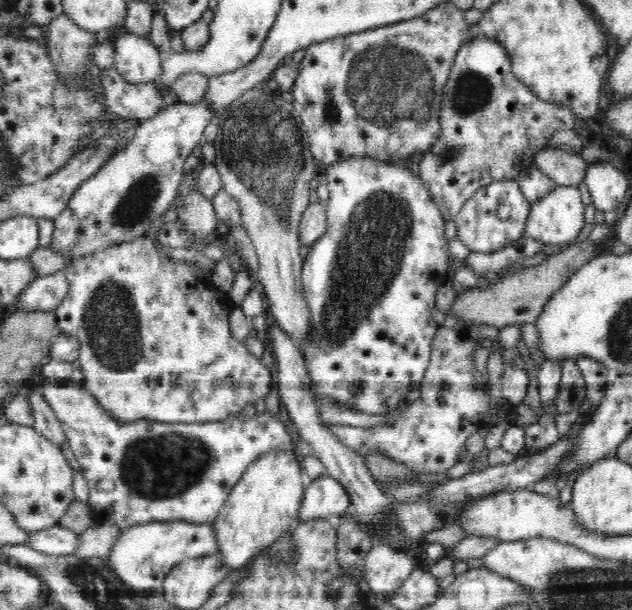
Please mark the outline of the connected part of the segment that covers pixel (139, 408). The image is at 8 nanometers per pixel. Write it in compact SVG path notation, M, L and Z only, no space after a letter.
M148 236L135 238L131 241L126 241L117 245L109 246L107 249L95 252L94 254L88 255L87 257L82 257L81 259L76 259L74 262L71 262L65 269L66 278L68 279L69 289L68 294L64 296L63 301L56 308L57 322L60 327L60 332L74 336L78 339L80 350L79 355L77 356L78 360L80 360L81 371L83 372L85 379L82 381L82 385L86 387L86 390L90 391L92 397L96 397L96 401L102 405L102 408L106 410L106 413L110 413L112 417L118 419L118 421L128 422L135 421L138 419L148 419L148 421L156 421L158 422L170 422L170 424L174 423L188 423L188 422L198 422L203 423L204 420L208 421L221 421L227 419L233 414L240 413L241 410L247 405L256 402L260 398L265 398L265 396L270 392L275 384L272 382L272 367L264 366L259 358L254 357L248 350L246 349L246 344L244 342L240 342L234 338L232 333L230 333L230 308L228 308L229 304L232 304L229 300L229 297L224 300L220 300L220 298L214 295L217 288L214 287L211 281L206 281L200 273L200 267L196 265L193 261L186 261L184 259L173 259L169 257L165 252L158 250L156 248L156 243L154 240Z

